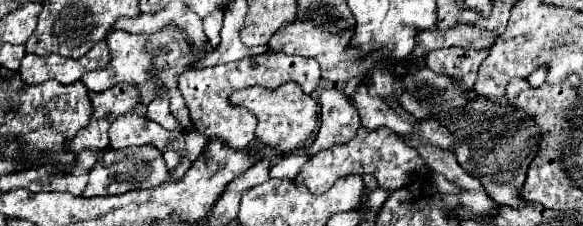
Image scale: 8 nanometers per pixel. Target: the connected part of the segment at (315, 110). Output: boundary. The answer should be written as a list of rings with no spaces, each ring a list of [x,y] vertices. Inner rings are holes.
[[[285,82],[273,90],[263,86],[251,86],[245,90],[237,90],[231,96],[233,106],[243,106],[251,110],[251,114],[257,118],[255,138],[273,146],[279,154],[293,152],[299,144],[303,144],[319,126],[319,102],[305,94],[297,82]]]

